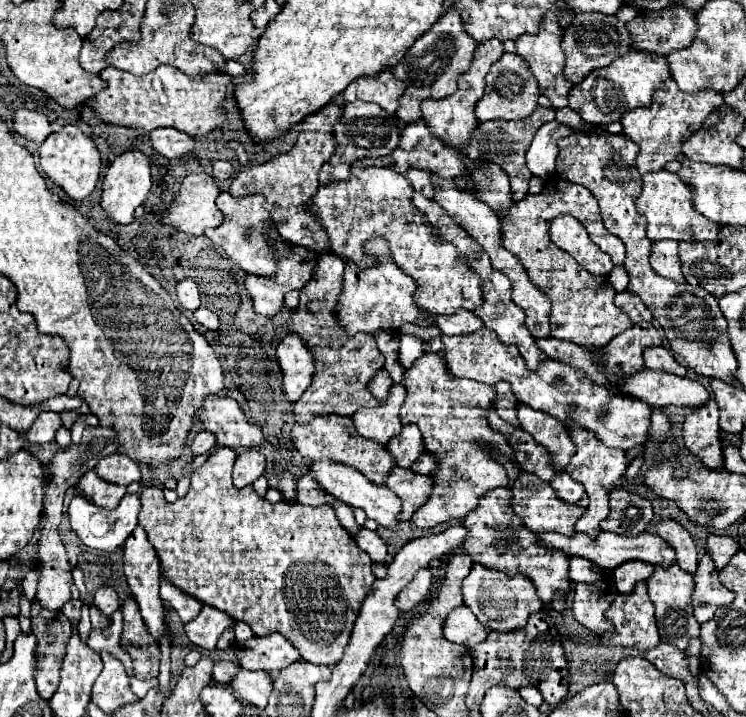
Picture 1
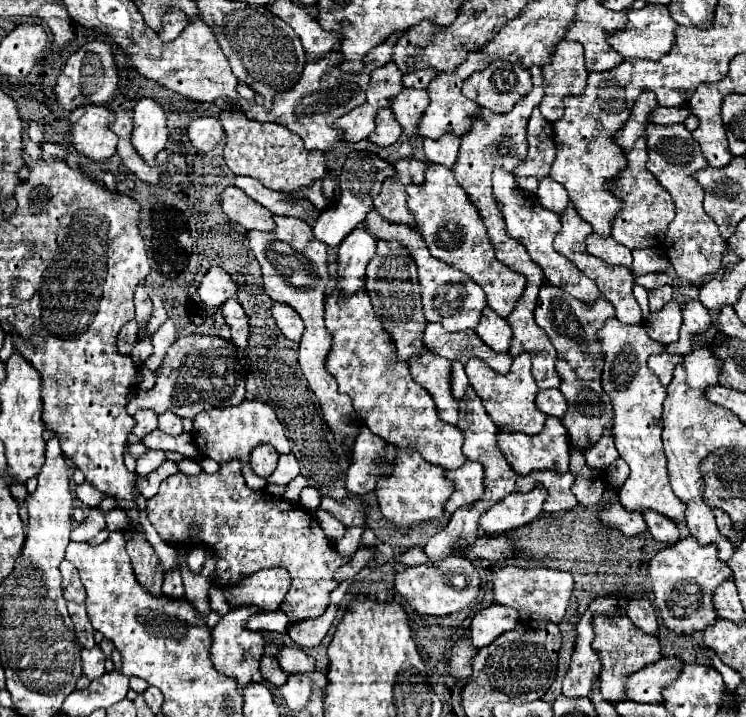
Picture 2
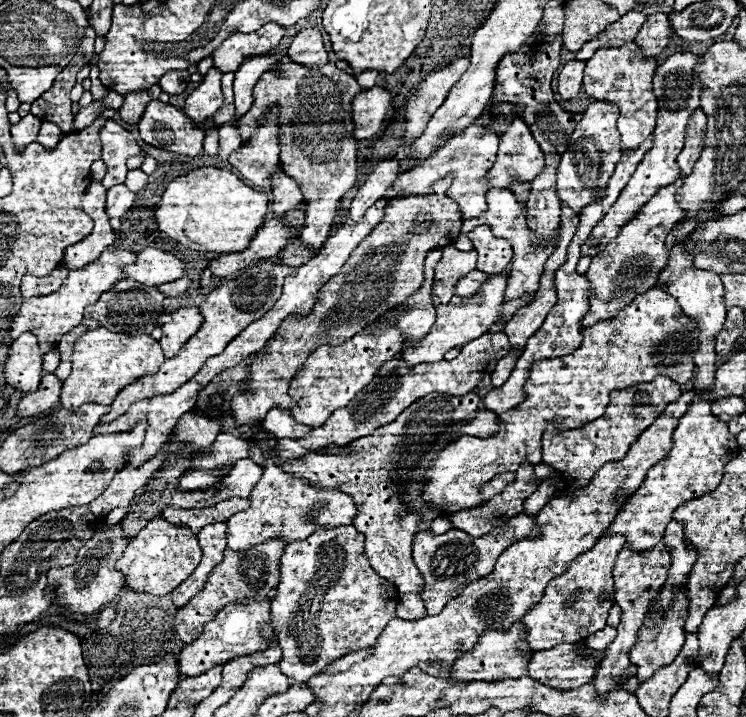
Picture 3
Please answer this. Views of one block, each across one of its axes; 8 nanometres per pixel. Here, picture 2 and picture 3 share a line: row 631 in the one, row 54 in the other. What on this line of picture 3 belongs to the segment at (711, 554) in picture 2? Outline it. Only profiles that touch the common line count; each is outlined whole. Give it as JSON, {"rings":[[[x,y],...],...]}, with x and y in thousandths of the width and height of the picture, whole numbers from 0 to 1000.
{"rings":[[[912,70],[901,78],[895,78],[879,95],[877,131],[879,131],[879,139],[882,139],[882,167],[879,167],[879,179],[877,179],[877,187],[874,187],[874,206],[858,223],[853,240],[847,243],[847,248],[842,251],[836,265],[831,268],[823,287],[796,315],[788,338],[780,343],[780,354],[799,357],[804,349],[810,349],[810,343],[815,343],[815,338],[820,338],[820,332],[826,332],[826,326],[834,321],[834,315],[847,307],[847,301],[855,296],[855,290],[861,285],[866,285],[879,271],[879,265],[901,257],[912,245],[912,234],[906,232],[906,218],[912,215],[912,209],[917,204],[922,167],[925,167],[928,156],[938,148],[938,126],[941,123],[938,123],[938,114],[933,109],[933,100],[930,100],[930,92],[938,84],[941,84],[941,78]]]}

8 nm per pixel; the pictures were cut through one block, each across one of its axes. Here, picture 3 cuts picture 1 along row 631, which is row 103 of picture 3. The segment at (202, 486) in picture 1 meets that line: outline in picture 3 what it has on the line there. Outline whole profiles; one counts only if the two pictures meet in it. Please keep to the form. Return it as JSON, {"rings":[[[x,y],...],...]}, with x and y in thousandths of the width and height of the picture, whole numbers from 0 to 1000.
{"rings":[[[378,86],[375,100],[362,98],[349,106],[338,128],[340,142],[335,153],[319,167],[319,184],[330,201],[354,167],[354,159],[367,148],[373,151],[373,204],[378,237],[383,245],[397,251],[410,287],[410,307],[402,321],[402,332],[410,343],[424,349],[434,343],[442,326],[456,276],[477,257],[480,206],[472,170],[472,137],[483,126],[485,123],[475,106],[456,100],[445,89],[413,95],[399,86]]]}

